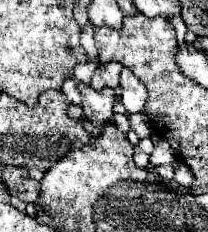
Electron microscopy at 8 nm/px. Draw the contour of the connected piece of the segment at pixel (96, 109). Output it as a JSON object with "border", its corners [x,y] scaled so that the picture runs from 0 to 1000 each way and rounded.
{"border":[[[380,362],[380,397],[399,405],[399,500],[447,526],[457,543],[495,543],[514,517],[543,500],[543,440],[553,440],[553,397],[534,379],[495,388],[447,388],[438,371]]]}

